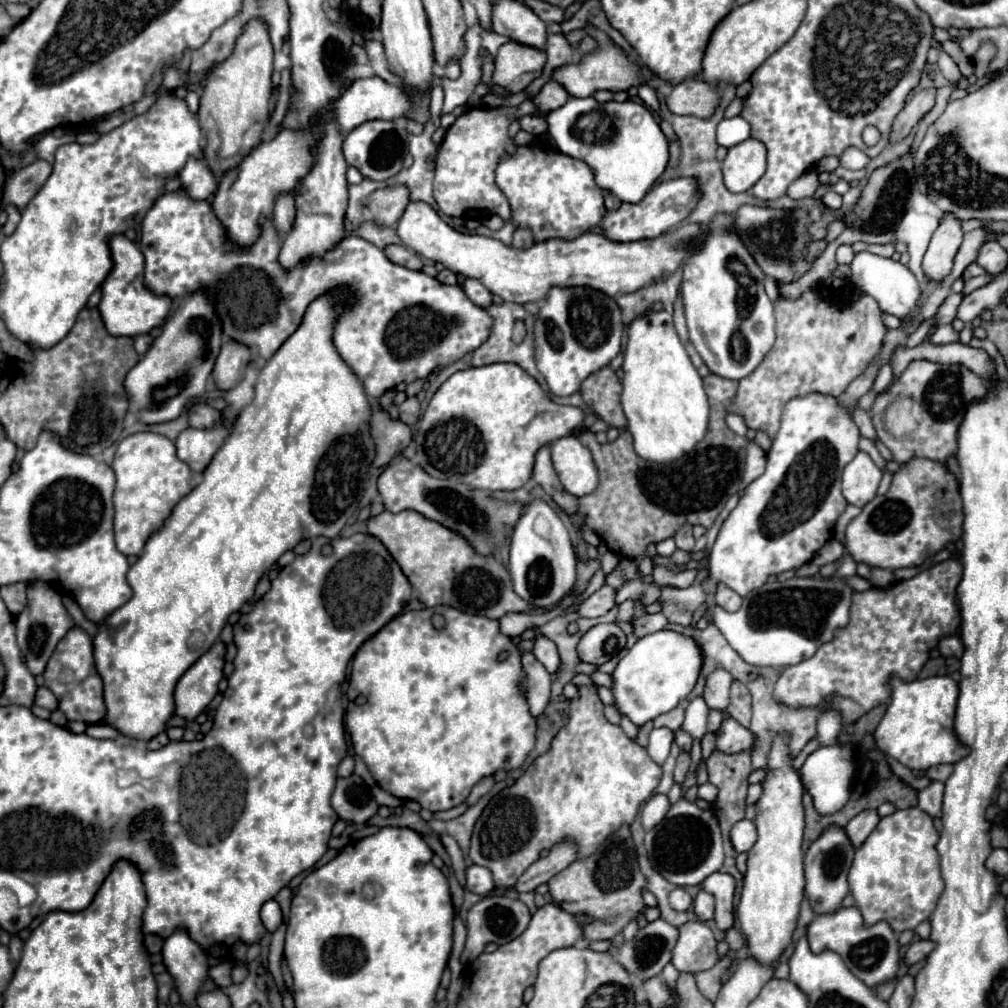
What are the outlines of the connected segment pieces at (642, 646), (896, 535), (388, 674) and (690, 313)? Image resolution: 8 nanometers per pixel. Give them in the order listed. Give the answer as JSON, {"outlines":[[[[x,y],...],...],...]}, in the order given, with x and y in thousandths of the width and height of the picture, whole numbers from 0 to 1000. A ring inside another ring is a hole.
{"outlines":[[[[657,624],[645,630],[639,630],[631,636],[631,640],[617,652],[609,672],[609,693],[613,705],[623,709],[625,715],[637,721],[641,715],[651,713],[657,707],[667,705],[675,695],[679,695],[694,670],[698,658],[698,650],[694,650],[694,642],[690,642],[690,634],[681,632],[677,628]]],[[[903,455],[893,461],[893,465],[885,471],[885,481],[875,493],[867,493],[857,501],[855,509],[845,515],[839,525],[839,547],[849,555],[863,563],[875,564],[893,564],[893,563],[911,563],[923,551],[935,547],[940,539],[948,539],[954,533],[954,499],[950,487],[950,475],[940,463],[933,457],[925,455]]],[[[429,602],[429,604],[417,604],[417,606],[403,606],[395,612],[391,612],[385,620],[381,620],[369,634],[365,634],[351,650],[349,656],[349,672],[345,678],[345,711],[343,711],[343,723],[347,727],[347,735],[351,741],[351,747],[357,749],[369,767],[369,771],[375,775],[375,779],[385,785],[387,789],[395,793],[409,793],[415,795],[419,803],[425,803],[429,807],[448,803],[462,795],[466,789],[466,783],[484,769],[490,769],[496,763],[508,765],[514,763],[524,747],[532,739],[532,713],[524,705],[524,695],[520,689],[516,689],[516,674],[520,674],[520,662],[518,662],[518,650],[514,646],[514,640],[496,628],[496,620],[492,614],[480,614],[480,610],[464,610],[460,606],[452,606],[450,602]],[[437,608],[440,612],[440,622],[433,624],[429,620],[429,612]]],[[[712,213],[694,249],[679,261],[675,283],[685,338],[708,372],[736,376],[744,372],[768,342],[768,303],[758,289],[758,271],[726,231],[726,215]]]]}

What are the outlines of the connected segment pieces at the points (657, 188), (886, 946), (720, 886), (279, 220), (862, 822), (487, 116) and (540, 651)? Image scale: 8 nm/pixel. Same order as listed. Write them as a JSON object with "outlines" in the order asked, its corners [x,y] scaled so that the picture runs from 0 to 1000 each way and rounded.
{"outlines":[[[[671,176],[655,180],[643,189],[643,193],[635,201],[629,203],[617,201],[613,209],[603,209],[601,215],[597,217],[599,233],[607,239],[635,239],[635,237],[653,235],[665,229],[667,225],[675,223],[687,211],[687,205],[690,205],[690,197],[694,197],[694,188],[690,186],[690,178]]],[[[835,900],[825,908],[810,908],[808,914],[802,918],[802,936],[808,945],[815,945],[819,941],[829,943],[837,951],[839,959],[863,981],[869,981],[873,975],[887,971],[891,965],[891,928],[885,924],[885,920],[881,920],[881,916],[869,916],[865,920],[859,920],[851,900]]],[[[714,864],[706,866],[696,874],[696,882],[710,892],[708,914],[712,916],[712,922],[724,922],[728,916],[728,870]]],[[[278,193],[274,203],[272,203],[272,225],[278,231],[286,231],[286,225],[290,225],[290,217],[294,215],[294,205],[292,205],[292,195],[290,193]]],[[[867,803],[855,805],[855,807],[849,809],[847,813],[843,813],[841,818],[837,820],[843,836],[851,842],[851,840],[857,836],[857,832],[867,824],[867,820],[871,818],[871,814],[873,814],[873,811],[871,811],[871,807],[869,807]]],[[[528,99],[513,106],[466,106],[460,114],[452,116],[442,130],[433,156],[431,197],[437,211],[446,215],[472,215],[478,219],[486,213],[496,213],[500,219],[506,217],[506,203],[490,182],[490,168],[498,156],[512,148],[510,140],[504,136],[504,127],[508,120],[520,114],[539,116]]],[[[534,630],[532,632],[532,638],[530,638],[530,646],[528,646],[530,650],[532,650],[532,654],[546,666],[546,668],[550,668],[552,664],[554,664],[554,660],[556,660],[556,650],[554,650],[554,642],[552,642],[552,638],[550,636],[546,636],[544,632],[538,632],[538,630]]]]}

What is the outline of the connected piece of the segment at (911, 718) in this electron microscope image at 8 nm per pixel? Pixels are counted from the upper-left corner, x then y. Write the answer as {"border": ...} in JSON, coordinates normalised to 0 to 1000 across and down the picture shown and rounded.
{"border":[[[940,670],[909,674],[903,678],[885,674],[885,691],[867,727],[871,743],[905,765],[952,755],[962,743],[954,739],[946,727],[948,693],[950,678]]]}

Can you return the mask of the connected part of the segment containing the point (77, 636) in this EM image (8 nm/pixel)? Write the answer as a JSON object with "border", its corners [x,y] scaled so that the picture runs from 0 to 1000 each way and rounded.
{"border":[[[71,622],[67,626],[67,630],[63,630],[63,634],[60,634],[56,646],[52,648],[52,654],[46,660],[44,680],[56,689],[58,703],[69,715],[83,715],[87,719],[93,719],[103,713],[105,701],[103,701],[103,691],[101,691],[101,674],[93,662],[91,632],[87,628],[83,628],[81,624]]]}

